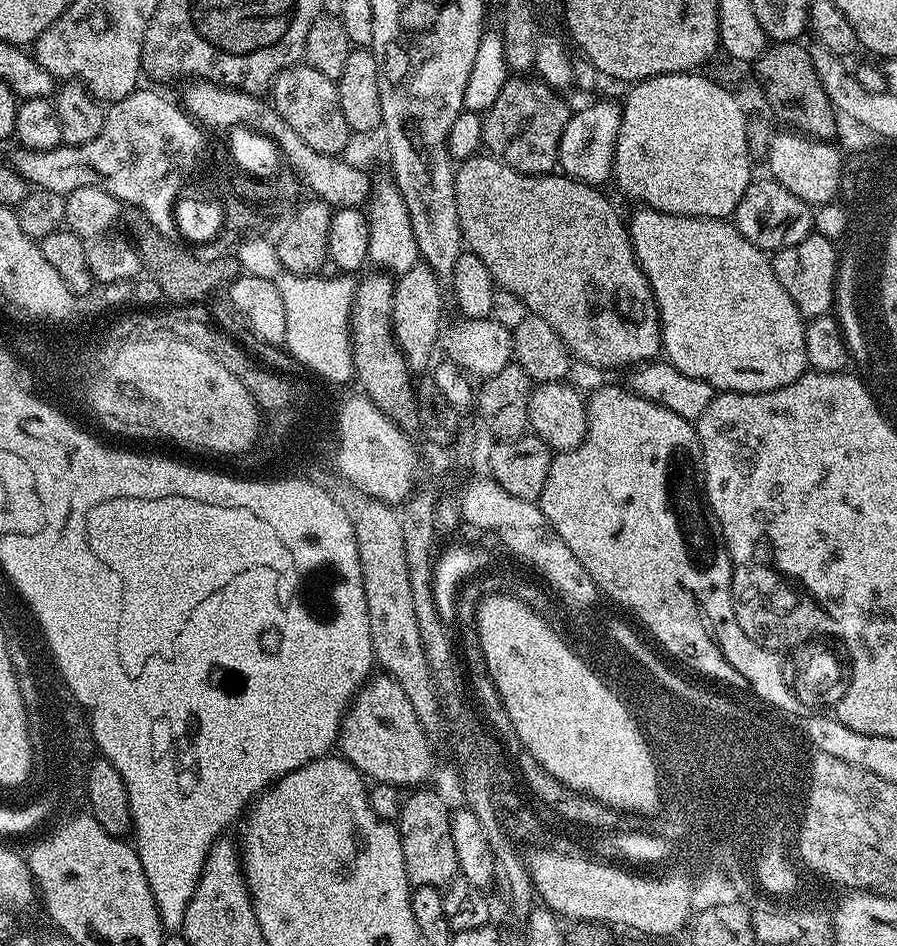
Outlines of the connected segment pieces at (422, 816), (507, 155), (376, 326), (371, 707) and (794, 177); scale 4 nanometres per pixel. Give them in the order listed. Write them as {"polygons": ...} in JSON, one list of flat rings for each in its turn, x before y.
{"polygons":[[[416,790,405,799,398,827,402,842,402,858,406,862,409,885,443,889,457,879,460,867,454,854,454,838,450,838,452,812,443,804,435,790]],[[528,74,513,75,502,86,492,108,483,117,483,147,523,176,555,173,560,163,562,130,566,130,566,122,573,113,573,109,568,108,567,102,560,96,563,95,557,89,539,78]],[[374,273,376,274,357,283,354,303,352,305,351,338,355,379,362,386,361,391,369,400,374,402,375,406,391,417,406,434,412,434,412,432,415,433,419,429,415,404,416,388,414,380,410,378,412,370,408,367,407,362,405,362,405,358,399,348,397,348,392,336,393,290,395,288,395,281,387,273]],[[373,675,353,700,344,718,338,741,339,755,351,762,369,781,420,786,428,775,428,779,433,775,432,750,434,744,423,732,402,686,390,675]],[[795,130,777,131,772,137,770,154,766,161,771,179,777,180,790,194,802,198,802,202,819,206,831,204,839,197,840,179,844,173,844,160,835,148,835,143,827,140,814,140]]]}

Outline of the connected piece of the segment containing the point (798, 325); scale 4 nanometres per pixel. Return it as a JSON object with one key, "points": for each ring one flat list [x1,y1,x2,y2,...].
{"points":[[643,206,637,207,635,210,637,212,632,217,629,215,626,220,628,237,632,240,632,249,636,260,640,263,640,269,646,274,656,299,656,311,660,313,660,342,667,363,673,364,677,370,690,378,698,378,702,382,706,382,717,393,769,392,778,390,782,386,790,386,790,382,794,382,804,375,808,368,806,334,804,333,806,318,800,313,798,306,794,306,794,298,790,298,790,294,786,294,786,290,782,290,782,282,778,282,778,278,774,274,769,253,746,242,746,238,742,238,735,223,729,222,727,219,706,220,702,216,675,216]]}

